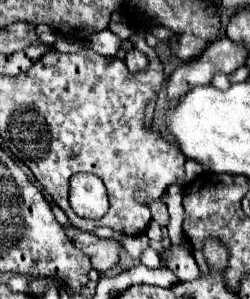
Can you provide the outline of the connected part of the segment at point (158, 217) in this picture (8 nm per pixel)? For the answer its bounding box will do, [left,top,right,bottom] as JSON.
[150,199,170,227]

